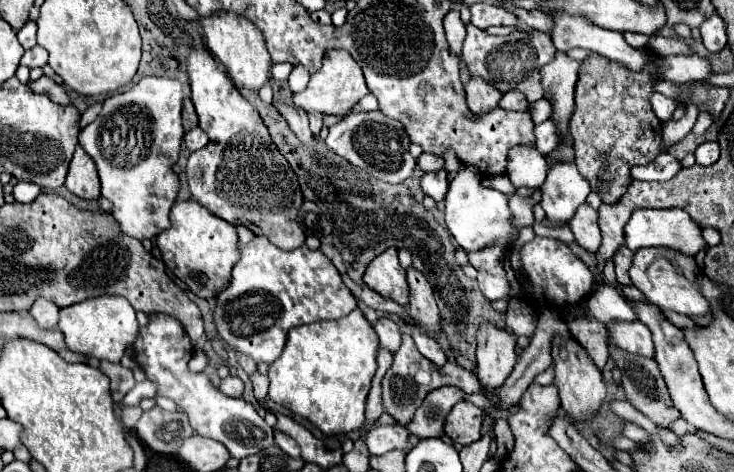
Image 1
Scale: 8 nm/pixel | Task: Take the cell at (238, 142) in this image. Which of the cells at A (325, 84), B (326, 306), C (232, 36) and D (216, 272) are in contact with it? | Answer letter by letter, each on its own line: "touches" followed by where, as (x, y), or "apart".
A: apart
B: touches (276, 245)
C: touches (222, 64)
D: touches (212, 212)

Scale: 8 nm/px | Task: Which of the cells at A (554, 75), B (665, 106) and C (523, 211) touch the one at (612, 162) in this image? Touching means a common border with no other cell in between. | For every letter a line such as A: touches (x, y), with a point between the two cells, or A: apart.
A: touches (573, 112)
B: touches (652, 109)
C: apart

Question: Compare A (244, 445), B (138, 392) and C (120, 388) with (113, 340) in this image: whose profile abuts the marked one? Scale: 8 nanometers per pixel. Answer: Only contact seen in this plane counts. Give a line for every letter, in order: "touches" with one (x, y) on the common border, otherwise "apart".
A: touches (136, 337)
B: apart
C: touches (109, 360)

